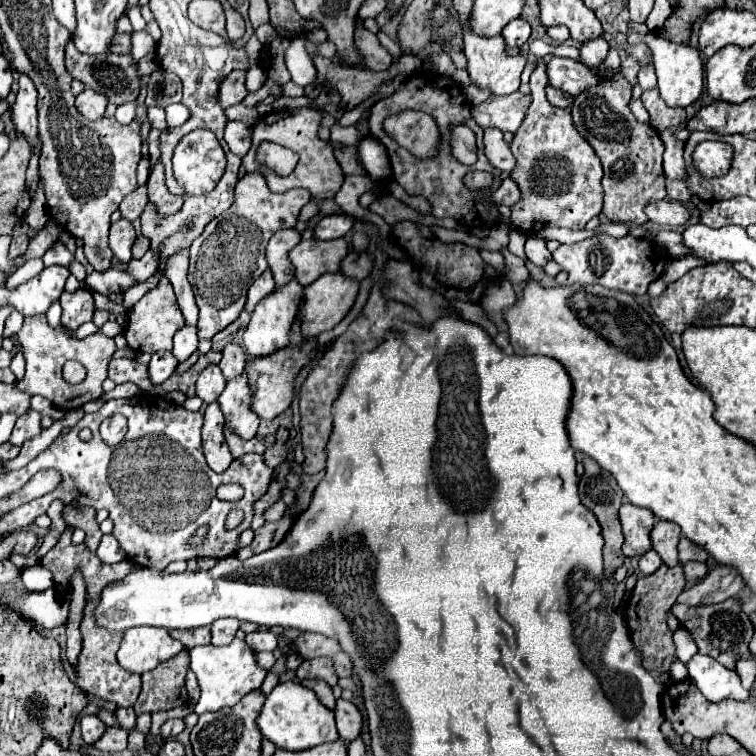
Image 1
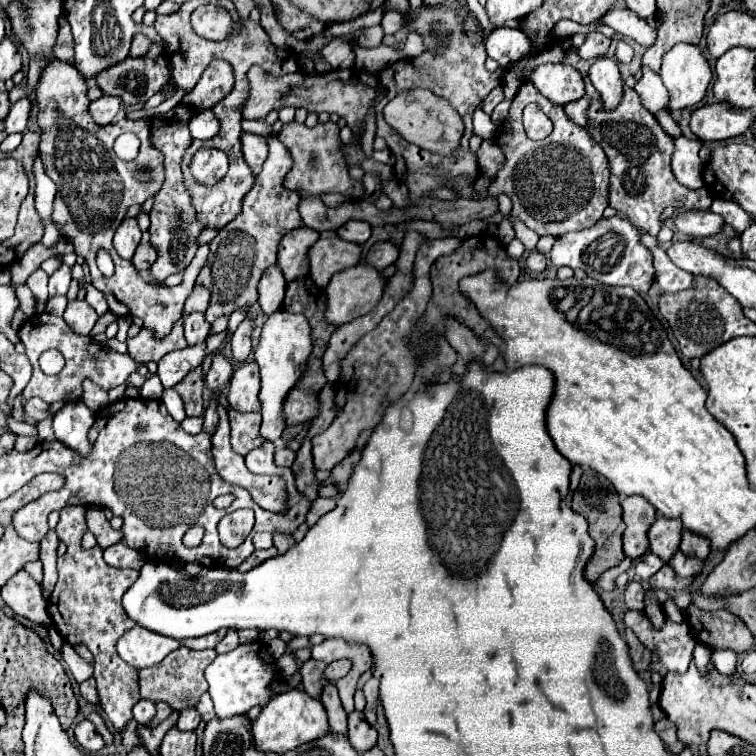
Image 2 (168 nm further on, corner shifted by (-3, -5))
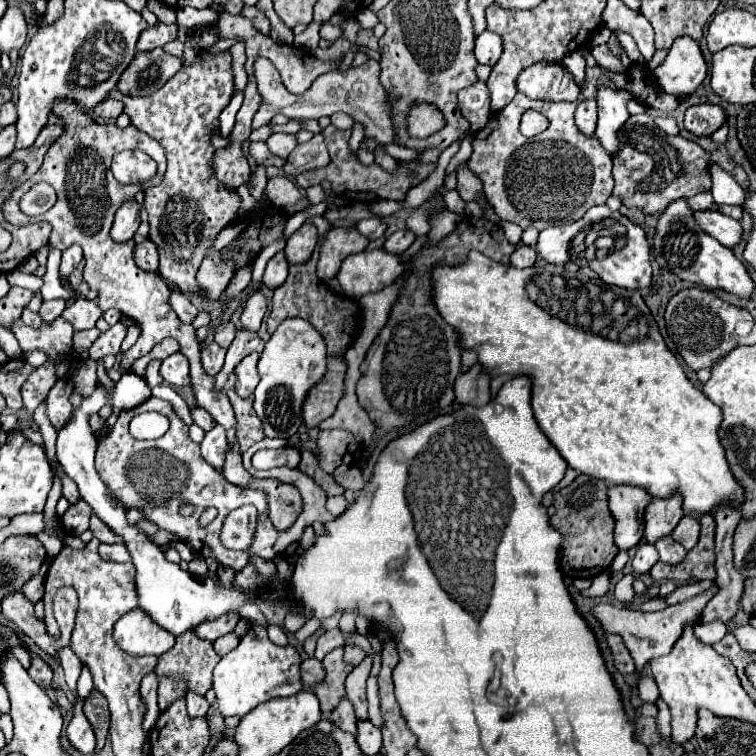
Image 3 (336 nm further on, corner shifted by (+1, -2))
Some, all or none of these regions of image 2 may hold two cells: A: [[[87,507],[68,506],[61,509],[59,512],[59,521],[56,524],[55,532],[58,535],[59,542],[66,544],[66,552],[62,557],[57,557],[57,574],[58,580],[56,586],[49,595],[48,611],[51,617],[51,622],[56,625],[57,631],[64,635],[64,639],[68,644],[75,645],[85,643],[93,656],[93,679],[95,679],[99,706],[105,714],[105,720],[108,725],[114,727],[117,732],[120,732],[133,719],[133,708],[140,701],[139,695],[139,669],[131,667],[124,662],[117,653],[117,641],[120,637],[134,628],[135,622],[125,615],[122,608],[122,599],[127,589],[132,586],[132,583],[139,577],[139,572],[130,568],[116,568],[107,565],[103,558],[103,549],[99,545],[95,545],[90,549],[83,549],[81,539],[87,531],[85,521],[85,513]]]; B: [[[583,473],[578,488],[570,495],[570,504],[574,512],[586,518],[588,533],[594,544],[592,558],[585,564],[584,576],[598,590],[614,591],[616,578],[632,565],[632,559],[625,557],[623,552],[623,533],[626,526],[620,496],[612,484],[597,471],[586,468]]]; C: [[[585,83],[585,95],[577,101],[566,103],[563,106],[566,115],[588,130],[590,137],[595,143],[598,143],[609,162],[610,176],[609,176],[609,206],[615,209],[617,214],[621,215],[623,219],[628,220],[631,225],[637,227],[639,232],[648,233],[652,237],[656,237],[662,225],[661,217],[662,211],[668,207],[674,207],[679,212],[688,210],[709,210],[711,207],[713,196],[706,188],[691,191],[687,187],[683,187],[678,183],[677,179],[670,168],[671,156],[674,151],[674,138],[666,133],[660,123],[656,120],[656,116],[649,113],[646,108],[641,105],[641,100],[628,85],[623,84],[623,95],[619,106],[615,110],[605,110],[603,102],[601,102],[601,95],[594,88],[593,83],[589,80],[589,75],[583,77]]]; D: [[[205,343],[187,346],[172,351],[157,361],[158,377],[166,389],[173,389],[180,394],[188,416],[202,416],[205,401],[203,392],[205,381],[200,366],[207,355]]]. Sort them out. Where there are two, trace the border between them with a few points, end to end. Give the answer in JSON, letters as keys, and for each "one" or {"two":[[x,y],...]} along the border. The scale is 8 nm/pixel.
{"A":"one","B":{"two":[[625,558],[606,570],[593,584]]},"C":{"two":[[585,94],[589,99],[586,109],[585,127]]},"D":{"two":[[199,366],[192,368],[172,388]]}}

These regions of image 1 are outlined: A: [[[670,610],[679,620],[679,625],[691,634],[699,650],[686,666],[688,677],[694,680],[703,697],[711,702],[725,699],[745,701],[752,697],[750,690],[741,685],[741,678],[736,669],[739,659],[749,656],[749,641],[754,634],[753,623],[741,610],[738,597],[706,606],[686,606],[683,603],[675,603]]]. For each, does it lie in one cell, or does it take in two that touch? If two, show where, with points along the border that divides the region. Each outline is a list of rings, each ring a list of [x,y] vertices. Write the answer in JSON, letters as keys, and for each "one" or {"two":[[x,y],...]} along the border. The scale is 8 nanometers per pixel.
{"A":{"two":[[698,652],[705,653],[723,665],[735,669]]}}

